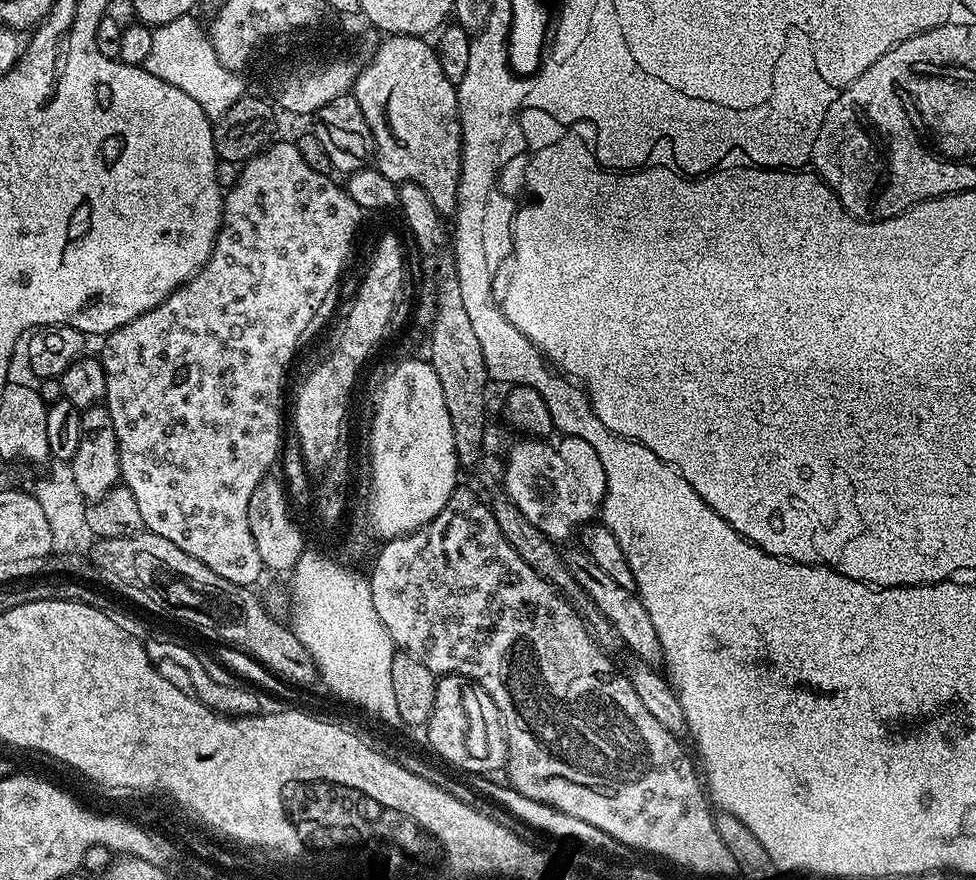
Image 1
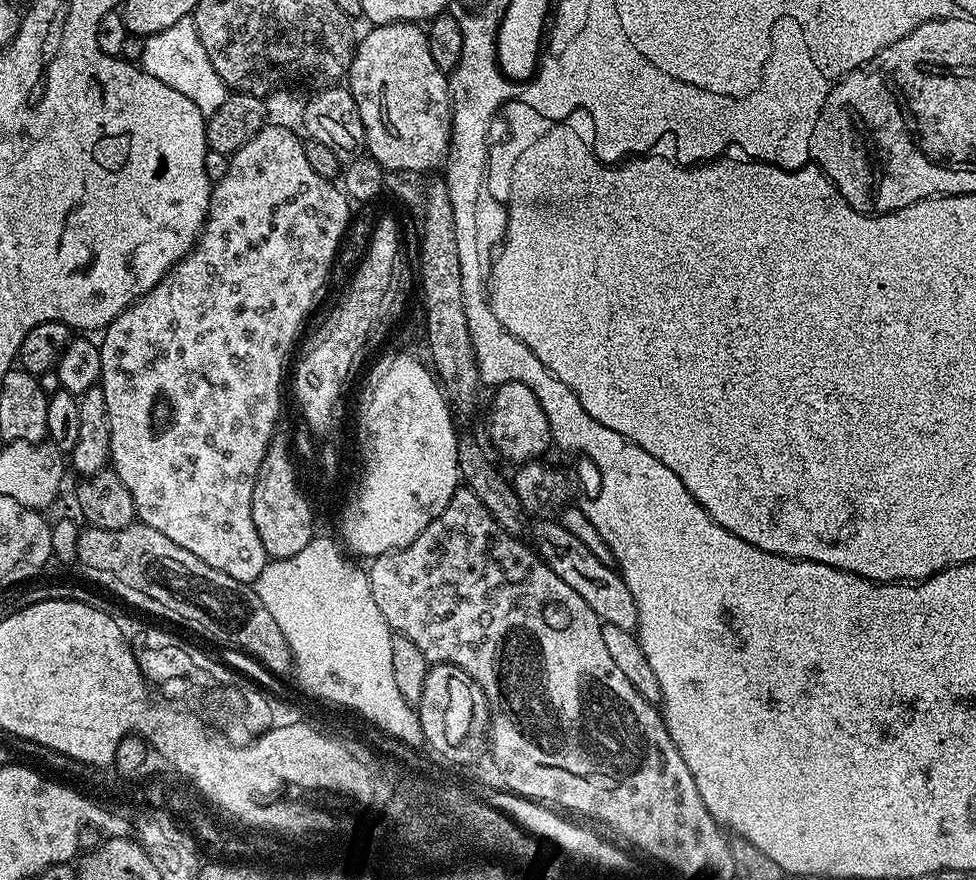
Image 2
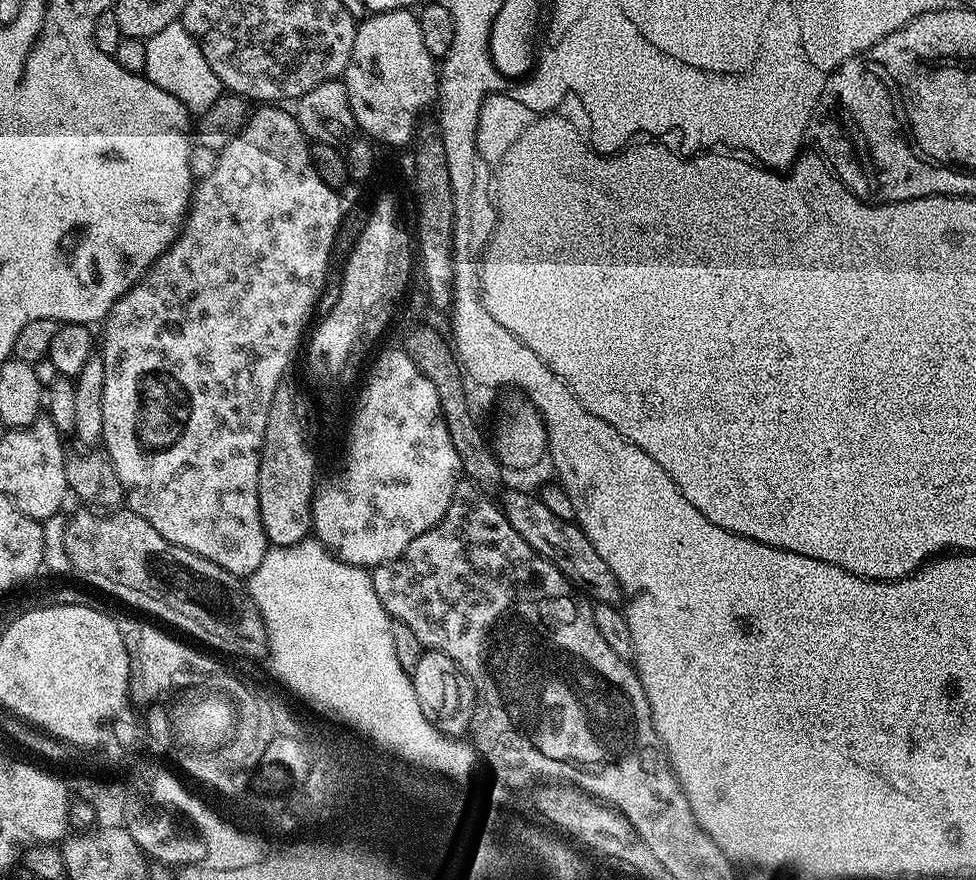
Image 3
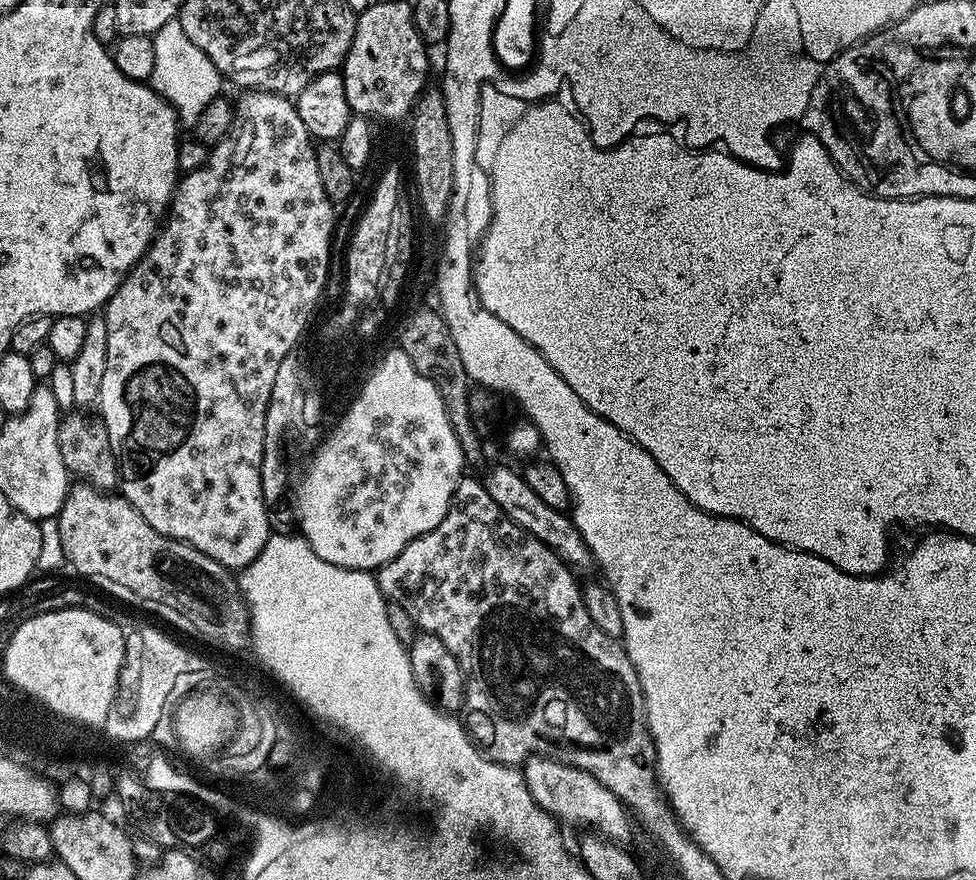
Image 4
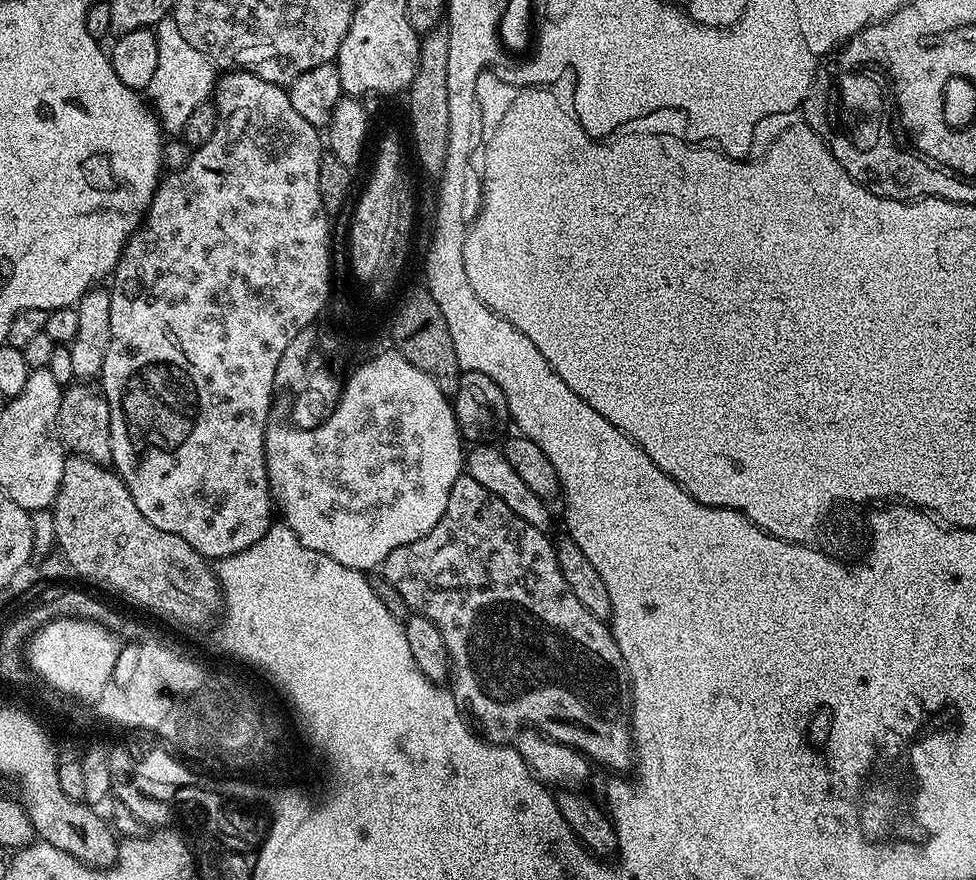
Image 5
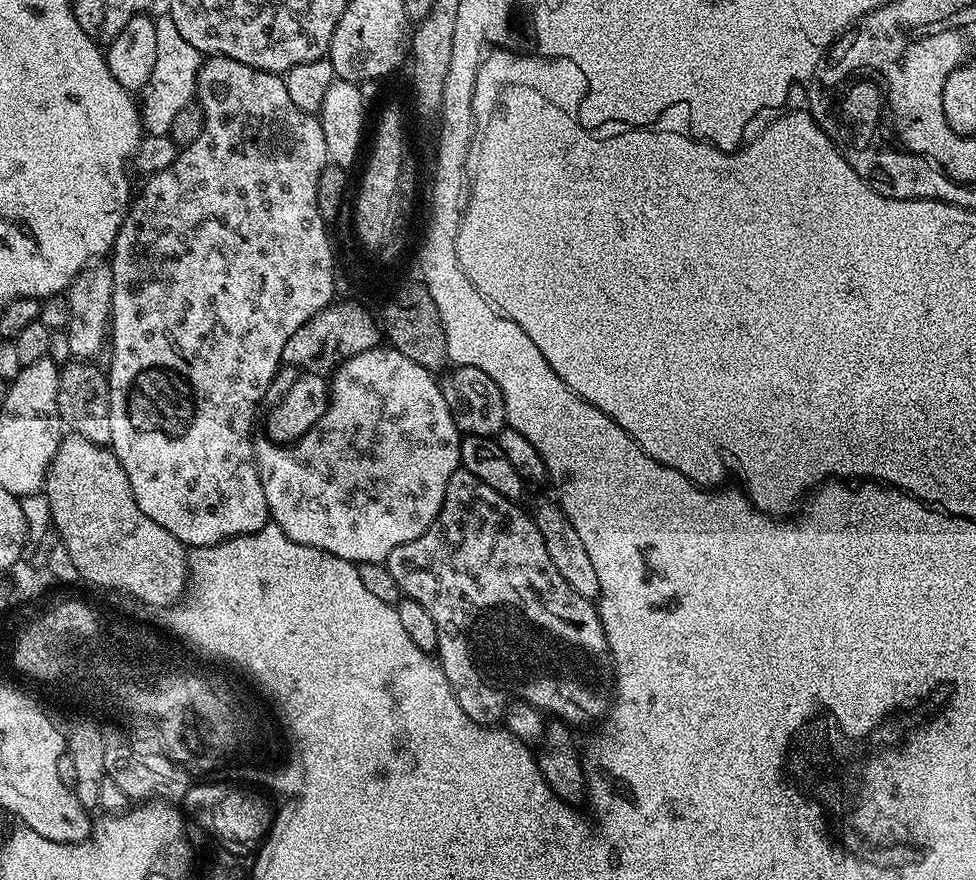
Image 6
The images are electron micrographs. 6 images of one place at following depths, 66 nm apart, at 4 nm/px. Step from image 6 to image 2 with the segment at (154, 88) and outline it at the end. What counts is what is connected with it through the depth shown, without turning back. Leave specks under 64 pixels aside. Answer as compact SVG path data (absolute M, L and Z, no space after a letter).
M191 16L174 22L174 26L166 26L166 30L158 30L158 34L143 37L143 42L139 67L146 74L154 74L158 82L166 82L166 86L190 98L190 102L198 106L205 118L212 116L214 110L226 102L230 89L222 82L222 78L218 78L218 70L214 70L214 62L210 62L210 54L206 54L206 46L202 46L202 38L198 38L198 30Z

